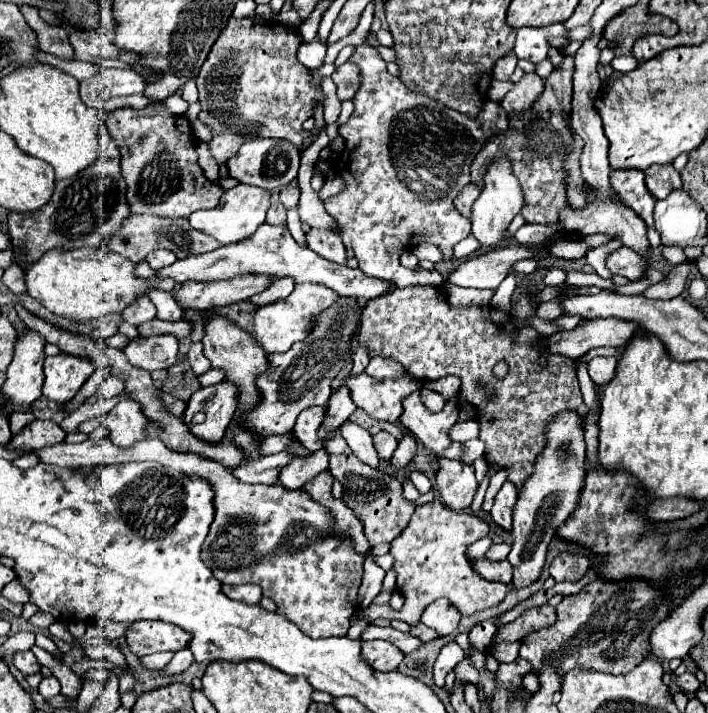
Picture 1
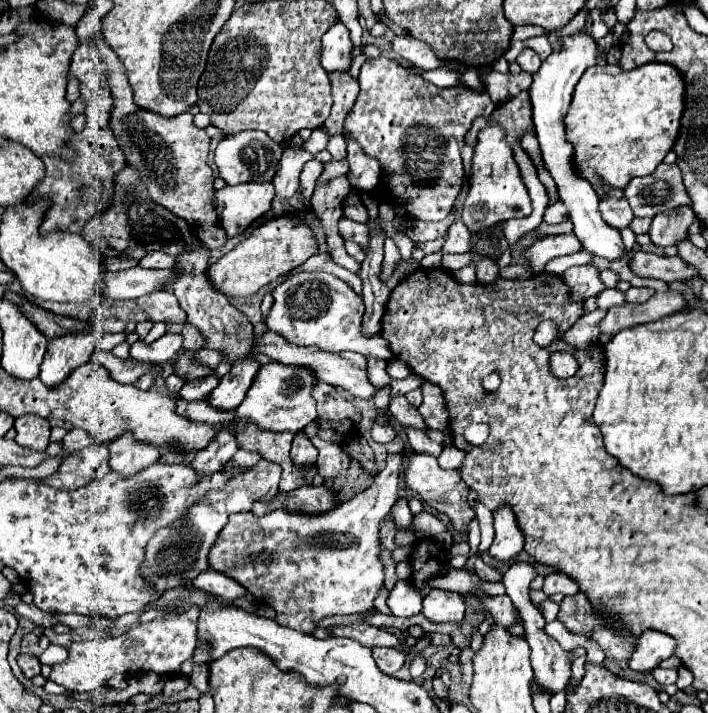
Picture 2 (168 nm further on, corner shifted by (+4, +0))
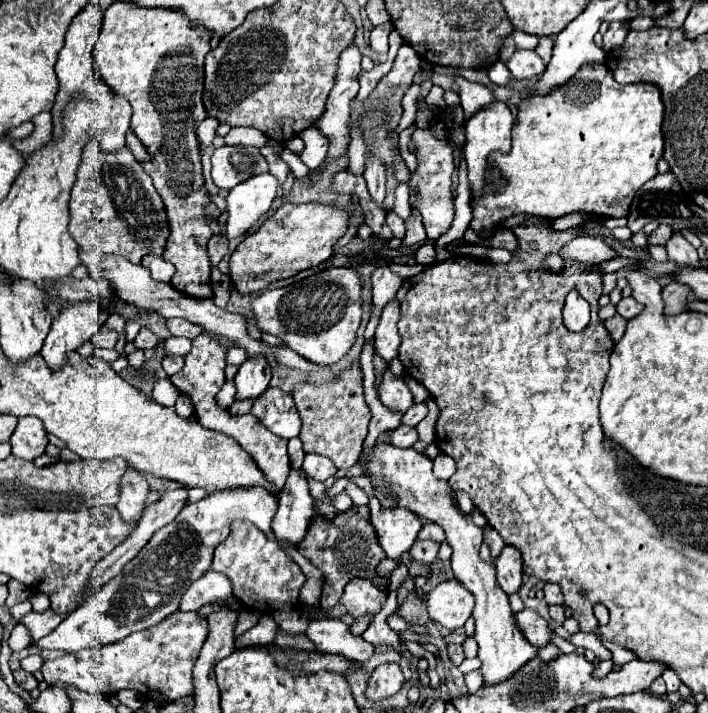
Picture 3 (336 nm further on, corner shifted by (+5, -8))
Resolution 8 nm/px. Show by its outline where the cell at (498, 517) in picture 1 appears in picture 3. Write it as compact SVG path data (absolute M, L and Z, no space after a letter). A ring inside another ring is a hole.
M505 546L493 564L497 570L497 582L503 588L503 592L505 594L517 592L523 582L521 580L521 576L523 576L521 552L515 546Z

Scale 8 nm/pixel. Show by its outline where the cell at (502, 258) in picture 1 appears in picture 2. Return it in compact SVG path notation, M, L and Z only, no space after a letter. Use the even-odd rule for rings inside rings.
M574 232L568 234L560 234L560 236L546 236L542 240L538 240L530 250L526 250L526 260L530 264L530 268L538 274L544 270L544 264L556 256L568 256L574 252L580 252L580 240L576 238Z

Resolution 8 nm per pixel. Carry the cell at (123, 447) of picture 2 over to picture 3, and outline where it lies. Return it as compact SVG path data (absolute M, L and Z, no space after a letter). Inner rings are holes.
M127 468L127 472L121 476L121 492L119 492L119 502L117 510L125 520L137 520L139 512L143 508L143 500L147 498L147 480L141 472Z

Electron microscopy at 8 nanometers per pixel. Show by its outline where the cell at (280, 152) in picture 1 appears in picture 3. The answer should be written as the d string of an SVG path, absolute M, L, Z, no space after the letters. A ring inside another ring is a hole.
M221 146L211 156L211 176L217 188L235 188L251 176L267 172L267 160L255 146Z

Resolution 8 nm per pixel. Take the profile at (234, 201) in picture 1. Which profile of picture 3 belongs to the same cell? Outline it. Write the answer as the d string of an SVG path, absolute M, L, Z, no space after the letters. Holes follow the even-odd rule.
M265 172L259 176L253 176L251 180L245 180L243 184L237 184L229 196L227 196L227 238L239 238L243 236L261 216L267 214L271 208L271 202L277 194L275 178Z

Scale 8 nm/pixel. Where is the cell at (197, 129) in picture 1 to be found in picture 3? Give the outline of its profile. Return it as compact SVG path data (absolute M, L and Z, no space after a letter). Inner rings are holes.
M231 128L229 134L225 136L225 144L231 144L231 146L265 146L267 144L267 138L263 132L259 132L257 128Z

